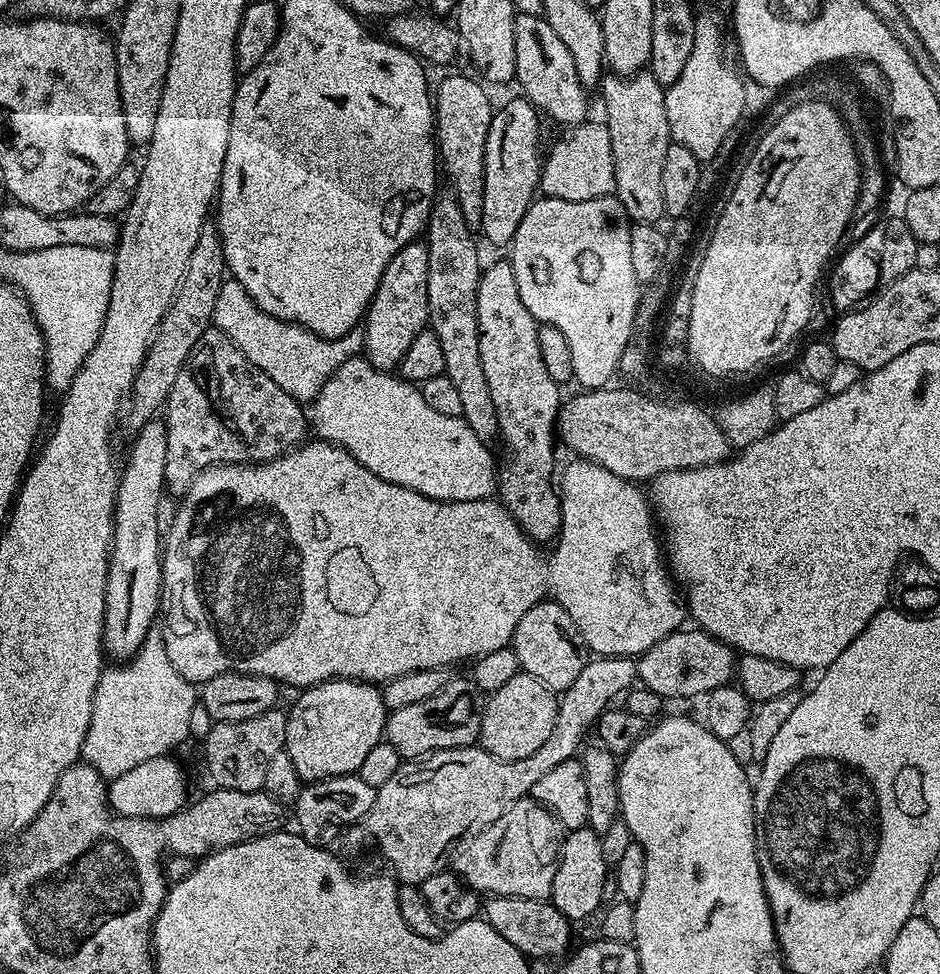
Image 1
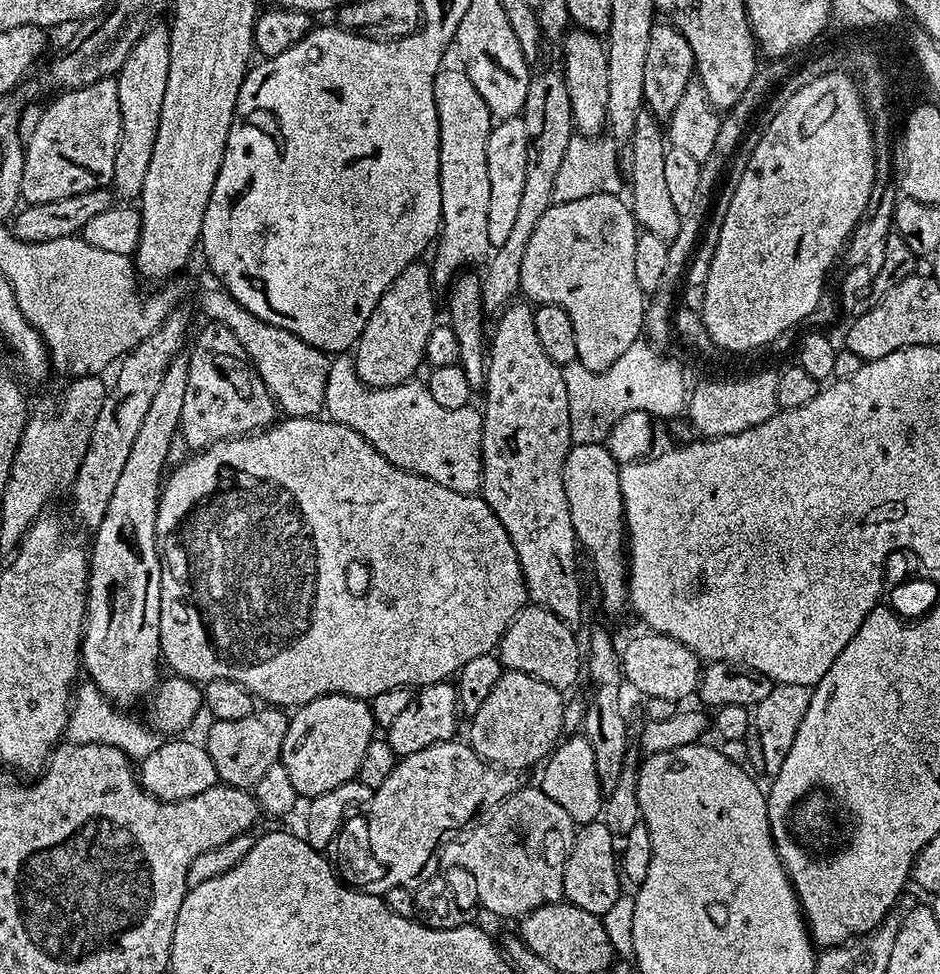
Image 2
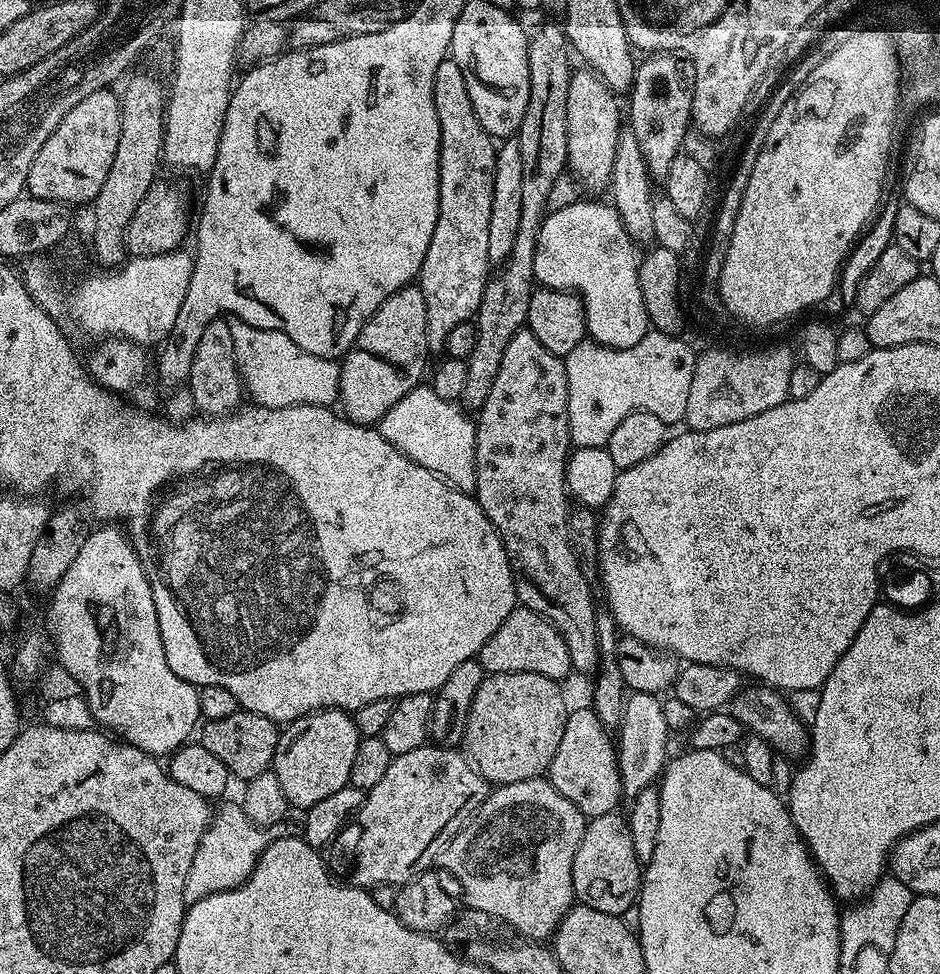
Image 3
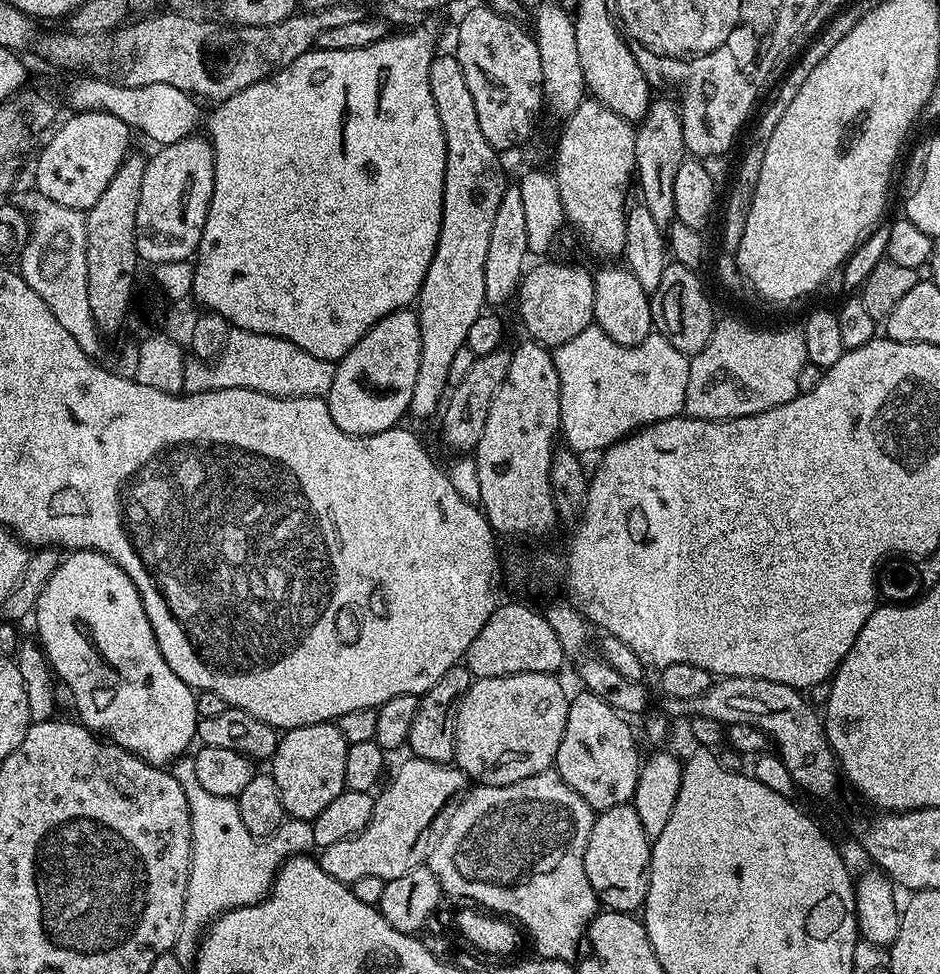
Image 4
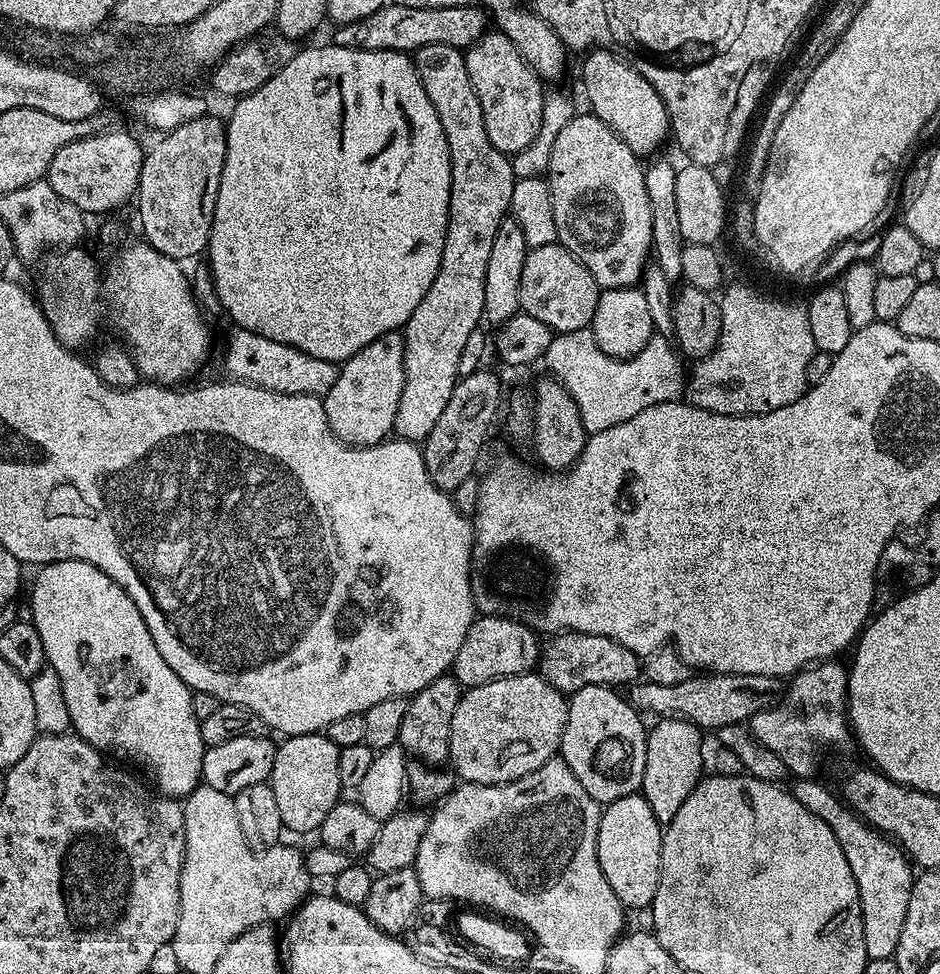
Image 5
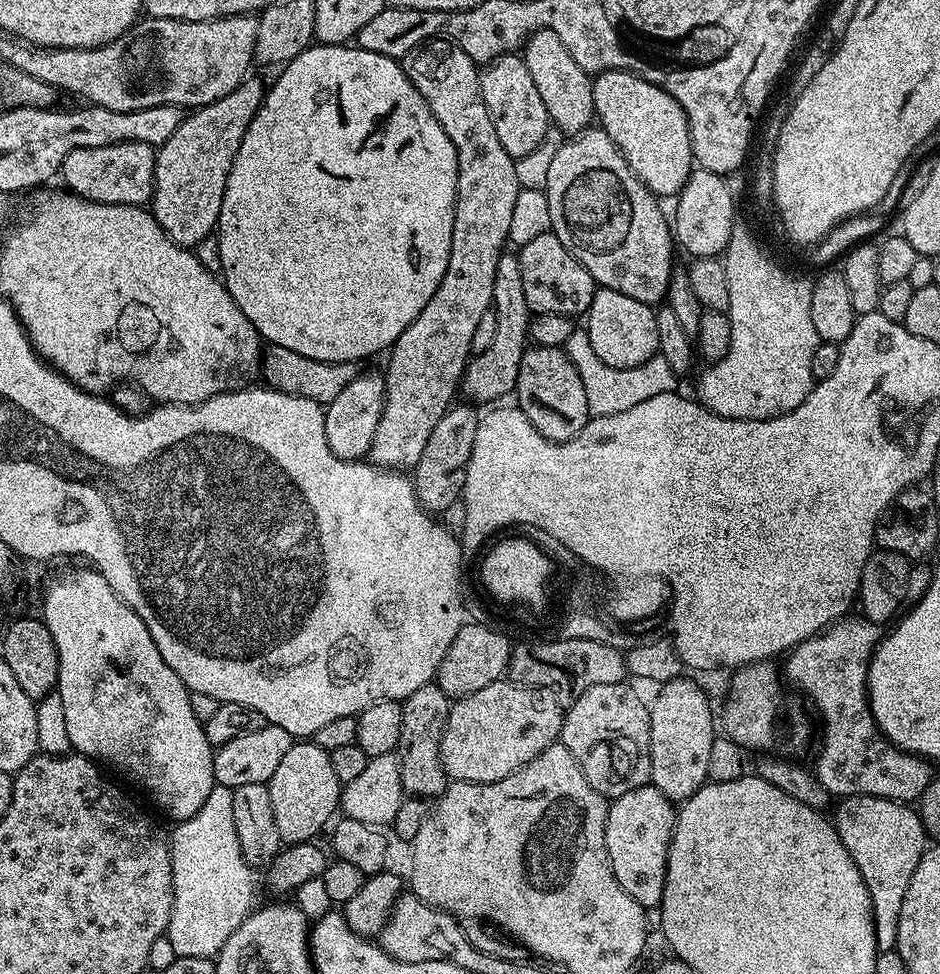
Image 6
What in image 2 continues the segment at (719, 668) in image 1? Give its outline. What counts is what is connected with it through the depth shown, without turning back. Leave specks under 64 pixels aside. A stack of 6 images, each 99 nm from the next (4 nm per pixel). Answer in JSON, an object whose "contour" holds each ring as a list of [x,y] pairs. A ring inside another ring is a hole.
{"contour":[[[649,631],[622,648],[622,676],[641,692],[641,697],[670,698],[674,702],[684,700],[700,686],[702,661],[690,646],[659,632]]]}

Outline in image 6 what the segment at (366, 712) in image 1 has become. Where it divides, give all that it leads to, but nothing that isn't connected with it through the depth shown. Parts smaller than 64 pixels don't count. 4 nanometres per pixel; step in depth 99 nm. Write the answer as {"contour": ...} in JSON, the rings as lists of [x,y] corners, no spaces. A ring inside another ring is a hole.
{"contour":[[[315,742],[293,743],[292,748],[286,750],[286,758],[282,758],[282,766],[274,770],[267,786],[270,806],[274,806],[274,822],[285,845],[315,841],[316,835],[324,827],[325,831],[337,815],[342,785],[338,774],[334,774],[330,753],[319,748]]]}

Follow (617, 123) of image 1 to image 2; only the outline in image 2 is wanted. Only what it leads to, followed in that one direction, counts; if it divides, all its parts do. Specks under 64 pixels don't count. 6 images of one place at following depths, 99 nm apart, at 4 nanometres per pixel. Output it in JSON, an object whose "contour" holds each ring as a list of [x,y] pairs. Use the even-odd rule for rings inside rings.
{"contour":[[[641,114],[634,126],[634,134],[630,141],[632,149],[626,160],[626,180],[632,183],[632,200],[630,207],[636,223],[650,234],[658,234],[658,238],[671,240],[676,237],[682,218],[678,210],[674,210],[670,193],[666,187],[666,136],[662,131],[661,121],[651,114]]]}

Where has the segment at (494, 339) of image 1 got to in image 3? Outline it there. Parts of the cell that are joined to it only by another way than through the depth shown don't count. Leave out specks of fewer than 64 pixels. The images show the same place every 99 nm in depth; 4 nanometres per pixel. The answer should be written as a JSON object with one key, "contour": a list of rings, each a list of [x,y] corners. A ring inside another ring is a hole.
{"contour":[[[527,326],[521,328],[520,332],[514,334],[514,338],[510,338],[510,342],[507,343],[506,351],[502,353],[502,366],[498,366],[498,378],[494,378],[494,386],[490,386],[490,394],[486,394],[486,402],[478,409],[478,415],[474,421],[476,426],[477,466],[477,482],[474,495],[482,506],[486,518],[490,518],[494,530],[502,538],[508,560],[511,562],[515,575],[518,577],[516,581],[516,599],[523,607],[529,608],[530,611],[536,612],[542,618],[549,620],[554,626],[554,630],[558,630],[558,634],[562,634],[562,642],[566,642],[566,650],[570,650],[570,662],[577,673],[595,673],[602,663],[602,653],[600,647],[596,645],[598,642],[598,628],[596,626],[598,605],[592,601],[593,585],[583,577],[578,558],[575,557],[574,550],[571,549],[567,540],[570,493],[567,484],[564,482],[564,471],[568,465],[571,438],[571,430],[568,425],[567,370],[564,360],[561,357],[550,354],[550,350],[546,350],[546,346],[542,346],[542,342],[538,342],[538,338],[534,338],[534,334]]]}

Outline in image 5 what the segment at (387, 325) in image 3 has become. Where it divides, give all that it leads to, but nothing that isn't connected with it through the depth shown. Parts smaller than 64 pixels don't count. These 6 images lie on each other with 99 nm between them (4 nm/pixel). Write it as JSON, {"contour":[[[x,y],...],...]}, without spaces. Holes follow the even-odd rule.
{"contour":[[[399,331],[387,332],[382,338],[362,346],[358,354],[339,365],[340,373],[322,398],[326,422],[343,444],[369,448],[382,444],[393,435],[404,389],[404,338]]]}

